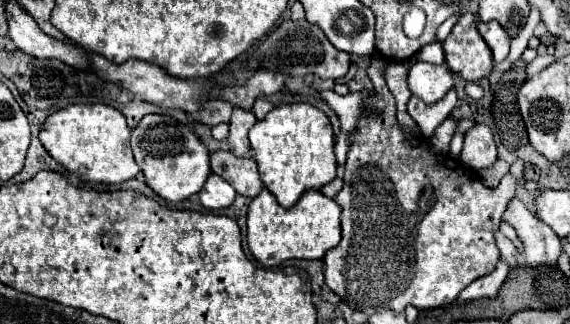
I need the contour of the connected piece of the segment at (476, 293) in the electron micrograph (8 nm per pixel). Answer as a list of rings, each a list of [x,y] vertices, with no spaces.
[[[501,261],[493,273],[483,275],[483,277],[475,279],[471,285],[467,285],[467,287],[459,293],[459,301],[473,301],[473,299],[497,295],[497,291],[501,289],[501,283],[505,281],[507,273],[509,273],[509,265]]]

